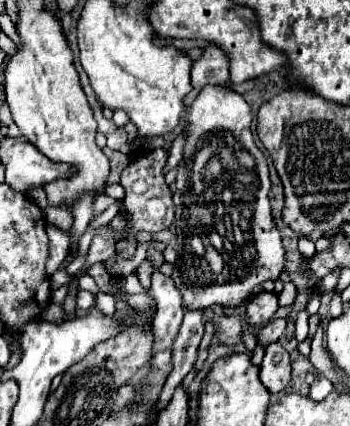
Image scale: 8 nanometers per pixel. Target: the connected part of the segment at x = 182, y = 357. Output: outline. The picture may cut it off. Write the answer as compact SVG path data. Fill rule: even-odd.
M186 310L184 314L184 322L178 334L178 340L174 342L172 348L172 372L166 378L166 384L160 392L160 400L158 406L162 408L164 404L168 404L168 400L174 394L174 388L184 380L184 376L192 370L196 356L198 356L198 346L204 334L204 322L202 322L202 310Z

